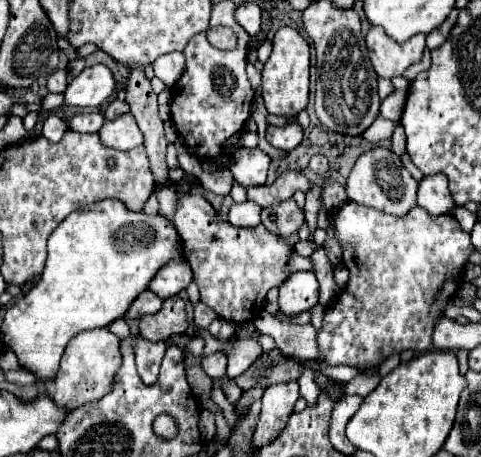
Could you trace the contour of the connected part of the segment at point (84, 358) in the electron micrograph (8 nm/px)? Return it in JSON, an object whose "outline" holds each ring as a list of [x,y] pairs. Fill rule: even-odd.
{"outline":[[[94,328],[76,334],[66,346],[62,368],[54,380],[54,404],[72,412],[92,400],[100,400],[100,396],[108,394],[108,388],[112,388],[112,380],[120,368],[120,360],[120,338],[114,336],[108,328]]]}

